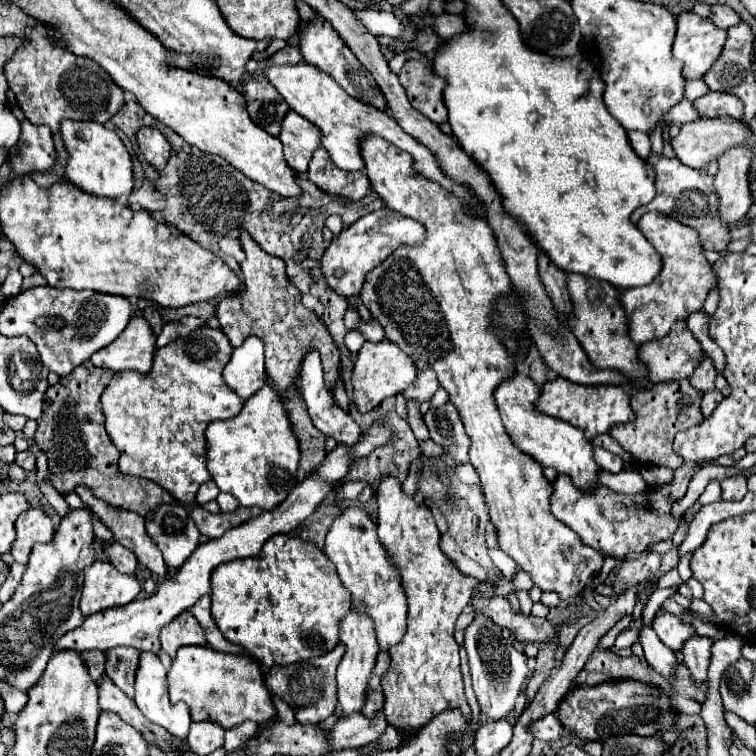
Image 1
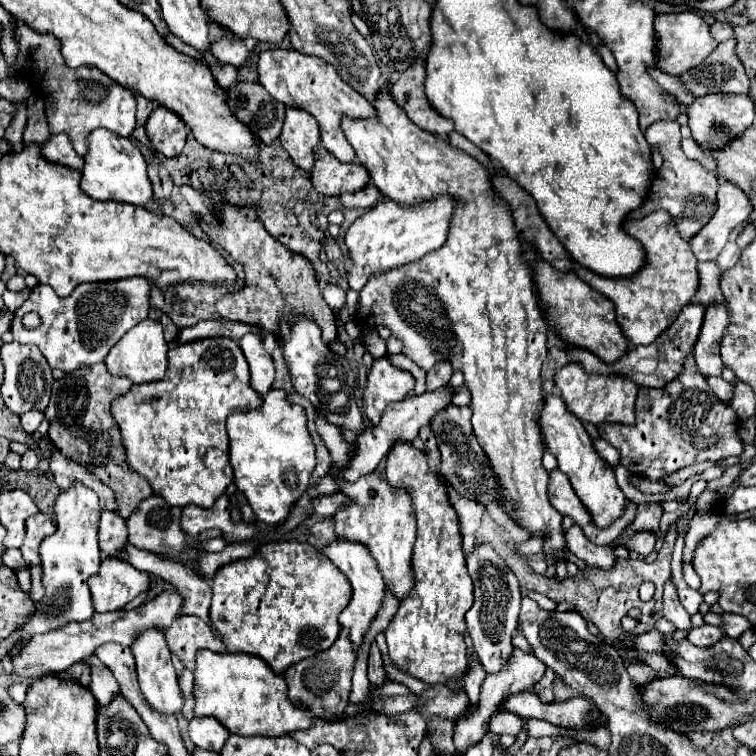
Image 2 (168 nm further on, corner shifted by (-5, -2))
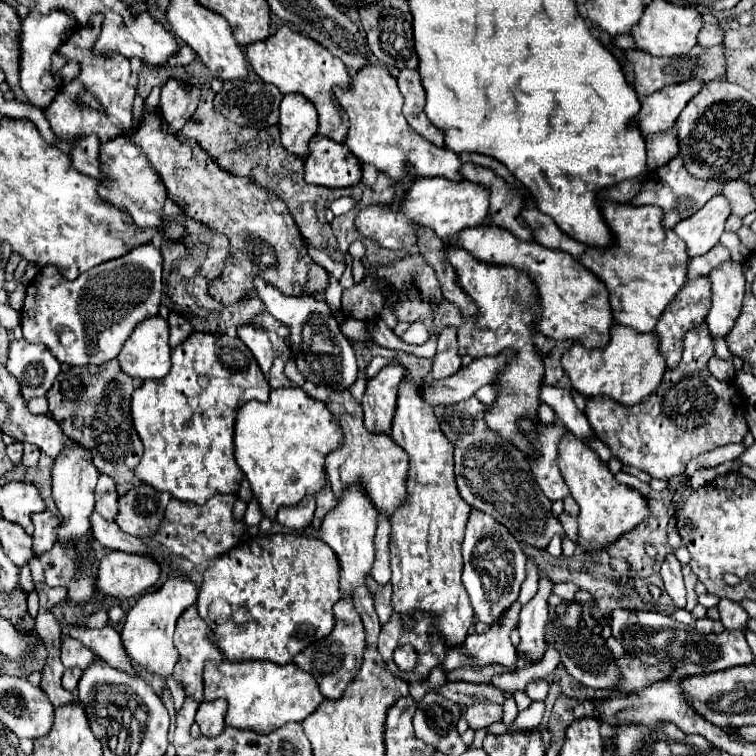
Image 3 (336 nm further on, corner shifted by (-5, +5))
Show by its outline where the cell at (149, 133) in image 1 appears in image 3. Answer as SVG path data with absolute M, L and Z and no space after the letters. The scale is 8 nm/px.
M169 79L161 87L161 99L159 99L159 119L165 133L171 133L175 137L181 137L183 125L191 119L199 105L201 91L195 87L191 91L183 89L183 83L177 79Z

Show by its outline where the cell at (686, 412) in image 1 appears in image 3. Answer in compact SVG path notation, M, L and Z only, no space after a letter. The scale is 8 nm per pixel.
M699 325L695 329L691 329L691 333L685 335L685 349L683 349L683 359L675 369L667 369L663 375L661 385L655 391L655 405L649 413L643 413L639 409L639 405L635 407L623 407L615 401L611 401L609 397L591 397L587 401L585 407L585 415L595 431L595 435L609 445L609 449L613 451L613 455L631 467L637 467L645 473L649 473L655 479L663 479L669 481L671 477L677 477L685 471L687 463L691 459L695 459L701 453L713 451L717 447L723 447L727 443L741 443L747 429L745 423L745 407L747 403L741 399L741 391L733 385L733 383L723 383L717 381L709 369L707 369L707 361L713 355L713 341L711 337L707 337L707 325Z

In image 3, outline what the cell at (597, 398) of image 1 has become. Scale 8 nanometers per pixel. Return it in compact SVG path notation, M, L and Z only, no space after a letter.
M621 325L611 327L611 341L599 351L573 343L573 347L563 355L561 365L571 379L571 389L585 399L607 395L621 405L637 405L647 399L659 387L665 373L665 361L663 357L659 357L655 335L635 333L633 329Z

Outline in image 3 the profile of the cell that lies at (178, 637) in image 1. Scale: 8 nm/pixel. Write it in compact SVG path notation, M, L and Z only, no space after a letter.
M191 605L189 609L185 609L181 613L181 617L177 619L177 627L175 627L175 647L179 651L179 661L175 665L175 673L173 679L179 681L185 689L187 695L193 695L195 699L203 701L203 663L205 661L215 661L219 663L223 659L223 653L217 649L215 641L211 639L211 629L209 625L199 617L197 607Z

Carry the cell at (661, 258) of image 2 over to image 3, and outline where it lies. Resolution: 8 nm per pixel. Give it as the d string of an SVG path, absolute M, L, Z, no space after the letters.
M603 203L603 217L607 225L615 231L615 249L595 249L577 243L569 235L563 235L555 221L541 213L535 205L529 205L521 215L533 229L537 243L549 249L559 249L579 259L591 269L609 289L613 317L619 325L633 327L639 333L651 333L663 313L663 309L675 299L687 281L689 255L685 241L679 241L673 229L663 227L663 211L659 207L635 207Z

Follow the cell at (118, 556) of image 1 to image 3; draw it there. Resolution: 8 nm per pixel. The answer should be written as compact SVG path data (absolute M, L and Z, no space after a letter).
M99 475L99 483L95 489L95 509L97 513L107 519L107 521L115 521L117 511L119 511L119 495L115 491L115 483L111 481L111 477L107 475Z

